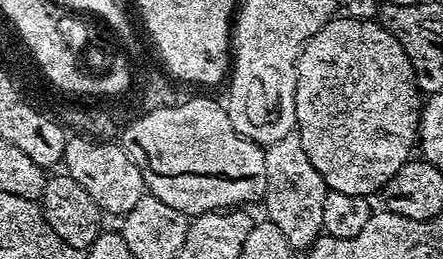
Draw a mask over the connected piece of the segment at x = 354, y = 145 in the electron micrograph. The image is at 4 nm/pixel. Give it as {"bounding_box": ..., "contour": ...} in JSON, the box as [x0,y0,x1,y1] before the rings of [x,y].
{"bounding_box":[295,18,421,197],"contour":[[[333,18],[308,44],[303,46],[303,52],[299,55],[299,65],[297,66],[295,127],[301,138],[301,146],[305,146],[305,154],[309,154],[309,162],[313,162],[317,174],[321,174],[321,178],[327,183],[330,191],[370,197],[371,192],[378,193],[382,190],[389,182],[389,178],[393,178],[393,174],[397,174],[397,170],[401,170],[404,162],[412,159],[411,147],[414,149],[417,144],[420,115],[421,93],[415,87],[415,75],[409,66],[409,58],[405,58],[405,50],[401,50],[399,43],[375,20]]]}

